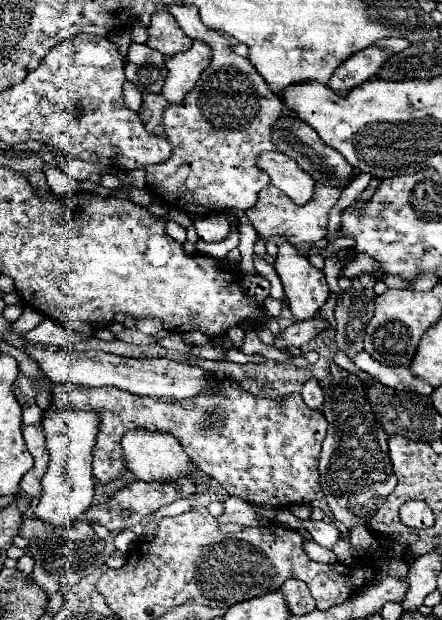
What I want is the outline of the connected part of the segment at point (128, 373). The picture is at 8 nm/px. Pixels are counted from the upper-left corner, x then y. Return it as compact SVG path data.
M36 344L26 346L26 352L40 366L40 370L48 376L48 380L54 384L78 384L78 386L88 386L88 388L114 386L130 394L144 394L144 396L154 396L154 398L176 398L176 400L192 398L202 390L214 388L214 382L206 378L206 370L198 366L174 362L168 358L134 360L134 358L108 354L102 350L88 350L88 352L54 350L52 352Z

